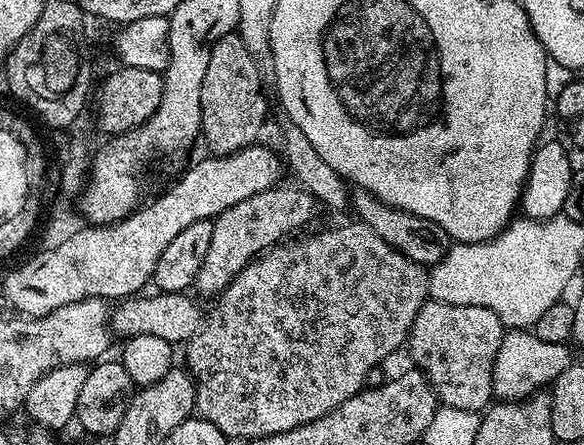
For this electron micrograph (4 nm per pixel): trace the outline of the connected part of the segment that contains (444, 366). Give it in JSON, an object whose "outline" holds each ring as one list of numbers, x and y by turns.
{"outline":[[427,300,412,320,408,339,411,363,433,384,441,405,482,412,494,398,492,368,503,333,502,321,488,308]]}

